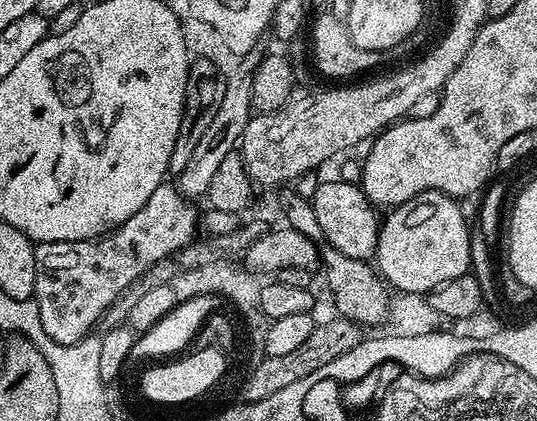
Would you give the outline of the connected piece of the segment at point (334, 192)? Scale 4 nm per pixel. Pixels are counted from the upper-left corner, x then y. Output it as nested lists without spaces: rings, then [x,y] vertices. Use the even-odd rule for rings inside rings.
[[[348,180],[317,183],[310,203],[327,247],[346,254],[346,258],[371,261],[375,257],[382,220],[359,183],[351,184]]]

